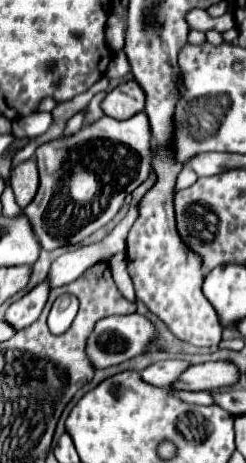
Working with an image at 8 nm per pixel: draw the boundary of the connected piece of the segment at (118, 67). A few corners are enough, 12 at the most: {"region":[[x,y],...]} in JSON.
{"region":[[123,51],[113,55],[107,77],[125,79],[129,63]]}

